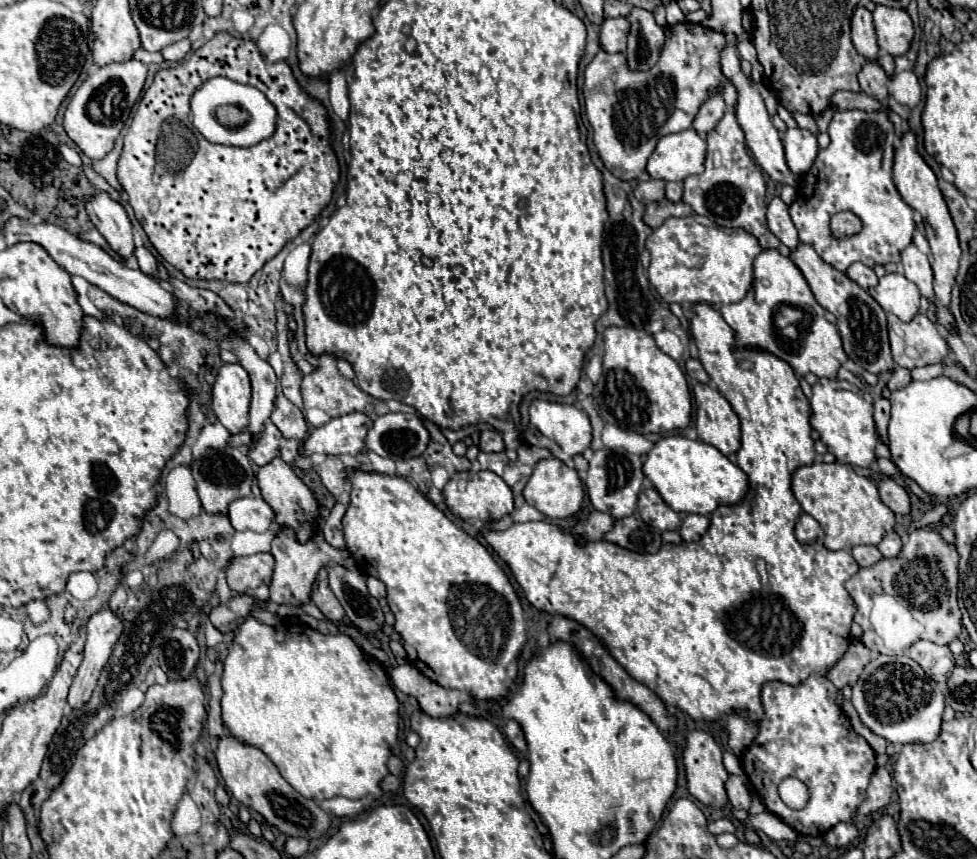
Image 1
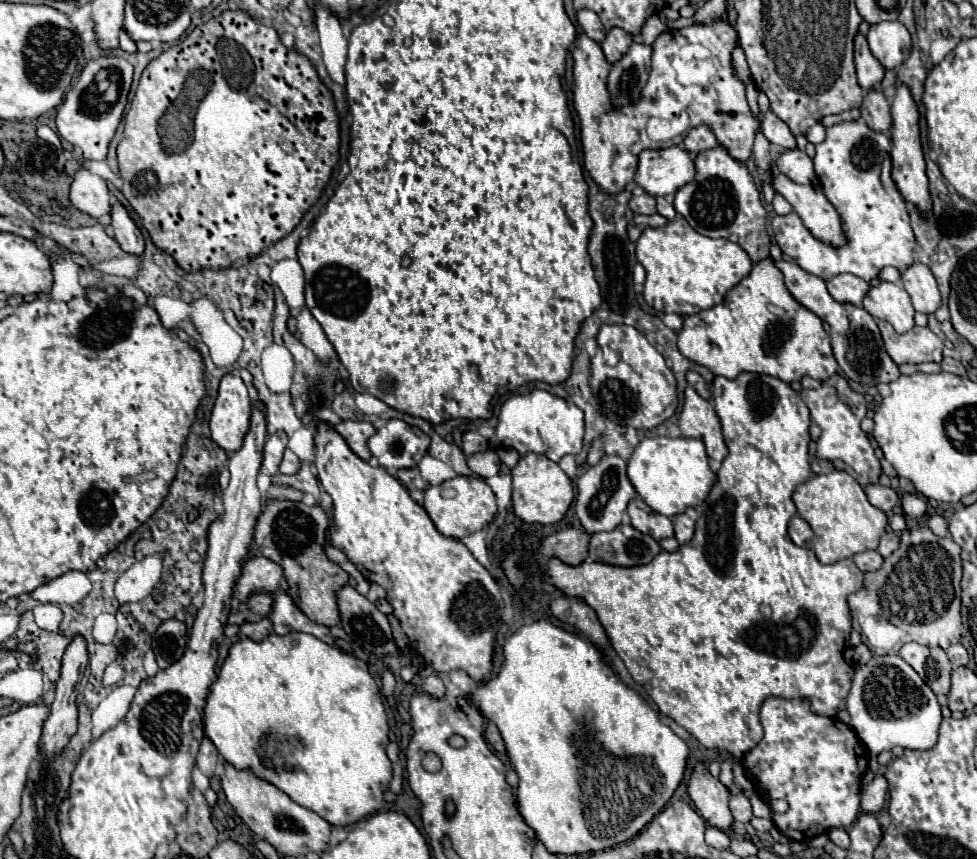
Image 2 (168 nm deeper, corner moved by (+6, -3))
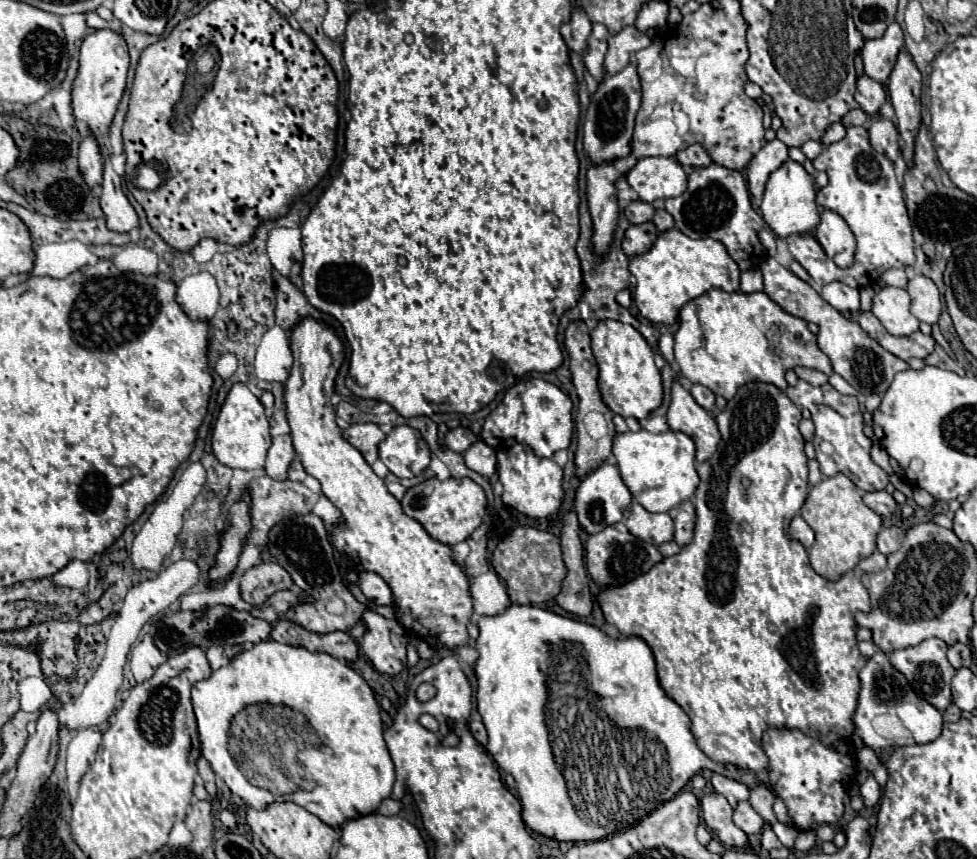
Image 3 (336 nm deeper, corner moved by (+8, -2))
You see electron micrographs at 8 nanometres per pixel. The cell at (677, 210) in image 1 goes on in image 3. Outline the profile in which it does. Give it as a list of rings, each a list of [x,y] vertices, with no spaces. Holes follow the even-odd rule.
[[[641,223],[641,225],[631,225],[625,231],[625,239],[623,239],[623,251],[631,257],[631,255],[639,255],[645,253],[651,243],[657,239],[657,231],[655,225],[649,223]]]

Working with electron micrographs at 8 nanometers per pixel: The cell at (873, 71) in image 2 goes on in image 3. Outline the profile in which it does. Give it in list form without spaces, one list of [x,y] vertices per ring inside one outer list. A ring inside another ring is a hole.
[[[859,75],[857,77],[857,93],[855,93],[855,101],[861,105],[861,109],[867,115],[873,115],[879,111],[879,107],[885,103],[885,89],[881,83],[875,83],[875,79],[867,79],[867,75]]]

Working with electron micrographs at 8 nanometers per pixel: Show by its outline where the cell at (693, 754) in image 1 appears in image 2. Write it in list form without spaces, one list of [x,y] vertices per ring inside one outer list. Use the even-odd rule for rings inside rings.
[[[697,764],[687,790],[707,824],[717,826],[719,830],[731,828],[733,816],[729,810],[729,790],[713,778],[703,764]]]

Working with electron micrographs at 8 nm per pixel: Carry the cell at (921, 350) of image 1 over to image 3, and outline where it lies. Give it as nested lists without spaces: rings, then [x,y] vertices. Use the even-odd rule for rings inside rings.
[[[871,311],[861,313],[859,315],[859,325],[889,353],[893,353],[895,357],[909,361],[911,357],[919,357],[925,359],[933,349],[935,349],[935,339],[931,335],[923,335],[921,331],[907,335],[907,337],[895,337],[891,335],[881,323],[879,319],[875,319],[875,315]]]

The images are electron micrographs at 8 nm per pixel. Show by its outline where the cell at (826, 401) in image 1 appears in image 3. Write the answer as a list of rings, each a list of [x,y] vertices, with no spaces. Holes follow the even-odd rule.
[[[799,381],[795,387],[789,387],[787,397],[801,407],[807,407],[813,415],[813,423],[815,423],[815,451],[817,451],[817,461],[823,473],[845,473],[853,479],[853,483],[863,489],[863,491],[879,491],[885,489],[885,485],[889,483],[887,473],[877,467],[871,457],[869,457],[869,449],[871,449],[871,439],[867,439],[863,435],[863,415],[859,411],[859,401],[857,397],[841,397],[837,393],[831,393],[831,389],[827,387],[813,387],[805,381]],[[831,393],[831,395],[829,395]],[[829,397],[835,397],[835,401],[829,401]],[[845,407],[845,415],[841,415],[837,409]],[[833,459],[833,463],[831,463]]]

